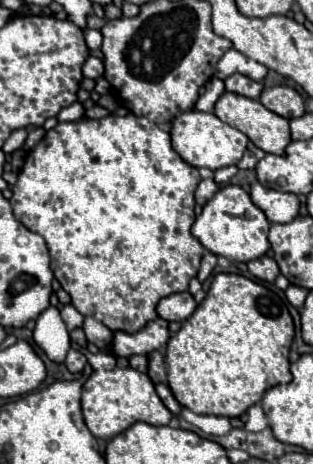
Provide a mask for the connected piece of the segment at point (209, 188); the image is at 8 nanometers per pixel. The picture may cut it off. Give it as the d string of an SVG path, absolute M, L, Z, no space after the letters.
M212 178L202 180L202 182L198 184L198 188L196 188L196 202L198 202L200 206L204 206L204 204L216 194L216 190L218 190L218 186L216 186L216 182L214 182Z

